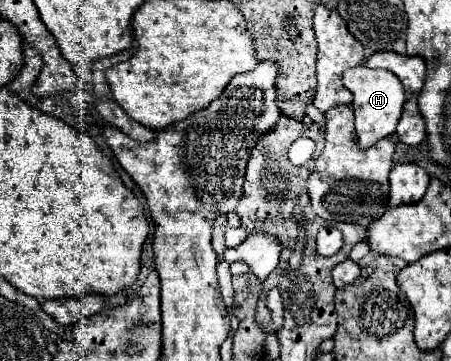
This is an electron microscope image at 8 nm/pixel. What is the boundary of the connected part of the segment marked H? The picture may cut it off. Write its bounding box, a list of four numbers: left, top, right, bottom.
[343,65,405,149]

